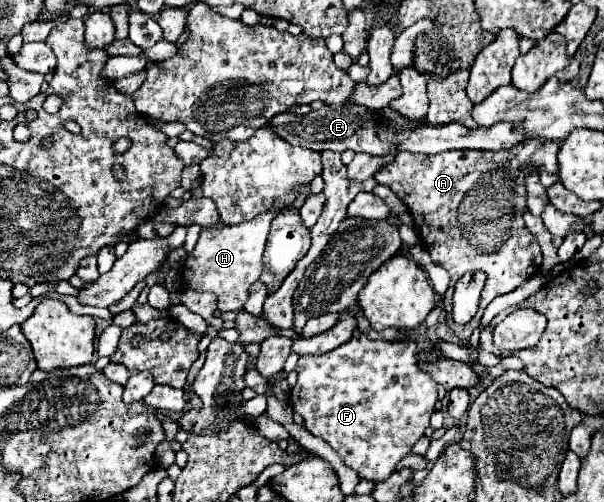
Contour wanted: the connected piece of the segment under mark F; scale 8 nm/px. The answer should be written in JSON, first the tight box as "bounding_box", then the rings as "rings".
{"bounding_box":[289,335,437,483],"rings":[[[365,335],[361,337],[353,337],[351,341],[343,343],[341,347],[337,347],[335,351],[331,353],[323,353],[323,355],[303,355],[299,357],[299,363],[297,363],[297,373],[299,373],[299,379],[297,379],[297,385],[291,389],[289,393],[289,401],[293,405],[293,411],[299,413],[303,417],[303,425],[307,431],[311,431],[315,437],[321,437],[323,441],[327,441],[335,451],[337,455],[343,459],[343,463],[347,467],[351,467],[353,471],[359,473],[361,479],[367,479],[367,481],[373,481],[373,483],[379,483],[383,479],[387,479],[397,463],[407,457],[411,453],[411,447],[417,443],[419,437],[423,437],[425,429],[429,427],[429,419],[435,411],[435,401],[437,401],[437,383],[417,367],[417,349],[415,349],[415,341],[413,339],[405,339],[405,341],[371,341],[367,339]]]}

